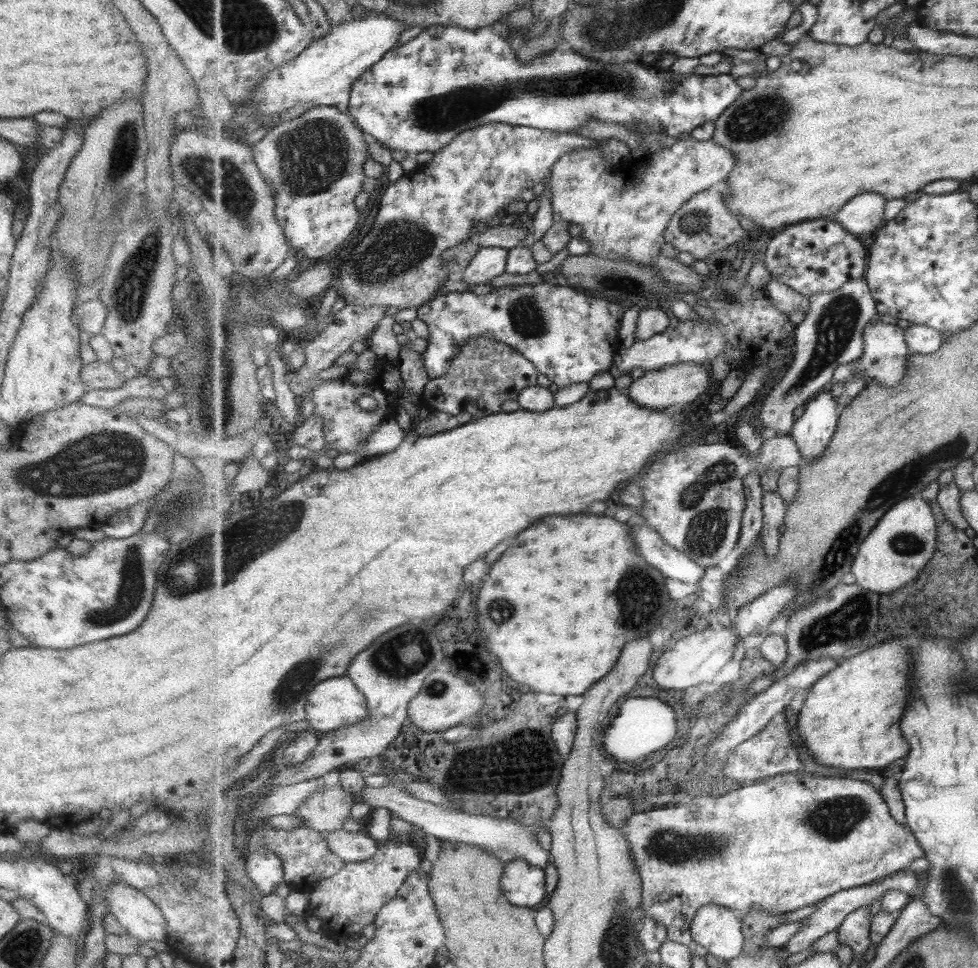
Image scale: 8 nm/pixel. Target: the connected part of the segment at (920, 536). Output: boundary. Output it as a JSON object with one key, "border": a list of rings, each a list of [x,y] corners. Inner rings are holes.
{"border":[[[916,496],[903,500],[896,504],[880,520],[880,523],[872,530],[866,541],[860,546],[859,552],[855,557],[852,573],[856,574],[856,583],[878,592],[879,594],[889,594],[901,592],[909,583],[917,580],[920,573],[935,556],[938,547],[938,522],[931,504],[923,498]]]}

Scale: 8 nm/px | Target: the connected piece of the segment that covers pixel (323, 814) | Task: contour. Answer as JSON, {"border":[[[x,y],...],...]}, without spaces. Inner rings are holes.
{"border":[[[330,782],[323,791],[307,798],[296,815],[320,833],[335,832],[341,830],[343,824],[351,819],[354,803],[351,793],[345,791],[340,784]]]}

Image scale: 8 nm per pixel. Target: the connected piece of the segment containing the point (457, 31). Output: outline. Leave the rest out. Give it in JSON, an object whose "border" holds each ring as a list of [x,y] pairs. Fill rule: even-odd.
{"border":[[[435,25],[391,49],[361,76],[353,85],[348,112],[364,132],[391,152],[403,150],[416,155],[418,152],[434,154],[462,132],[495,121],[571,134],[596,118],[629,128],[636,124],[662,126],[665,134],[682,138],[695,128],[711,120],[716,121],[743,93],[743,88],[730,73],[697,75],[671,72],[670,79],[665,79],[651,65],[639,62],[604,63],[574,50],[557,48],[548,55],[523,62],[519,60],[513,44],[493,32],[491,27],[465,30],[455,25]]]}

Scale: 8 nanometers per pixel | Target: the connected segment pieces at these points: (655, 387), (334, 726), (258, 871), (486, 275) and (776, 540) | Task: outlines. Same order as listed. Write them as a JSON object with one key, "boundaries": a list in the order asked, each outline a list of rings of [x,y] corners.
{"boundaries":[[[[682,362],[656,371],[646,371],[642,377],[631,383],[627,392],[635,402],[641,402],[641,406],[649,406],[653,410],[677,410],[683,404],[697,400],[711,388],[712,384],[713,379],[708,366]]],[[[348,675],[321,681],[309,695],[307,714],[309,714],[309,719],[307,720],[312,729],[321,735],[333,733],[339,729],[369,720],[367,698]]],[[[268,848],[252,852],[245,862],[248,877],[257,885],[264,896],[273,894],[277,884],[284,881],[283,861]]],[[[482,247],[477,257],[463,271],[467,285],[485,285],[507,272],[509,251],[500,247]]],[[[779,492],[764,493],[764,527],[762,546],[768,558],[776,558],[780,551],[781,535],[785,524],[788,506]]]]}

